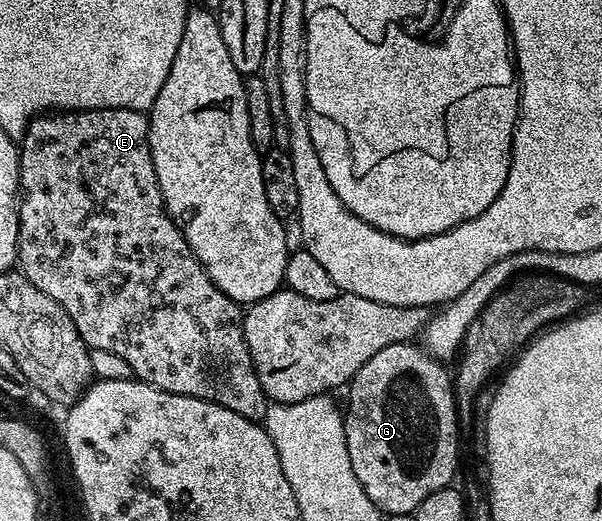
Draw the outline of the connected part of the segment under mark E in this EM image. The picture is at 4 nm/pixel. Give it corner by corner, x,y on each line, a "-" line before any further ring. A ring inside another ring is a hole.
104,108
103,110
83,110
82,112
62,111
60,114
42,114
29,122
29,128
25,131
24,136
19,140
19,159
21,162
21,182
19,185
19,238
17,239
17,258
19,261
19,271
21,275
26,276
36,288
43,294
47,294
47,298
51,298
55,302
59,302
59,306
63,306
63,310
71,318
71,322
75,322
75,330
79,330
79,334
83,338
83,342
90,350
97,348
101,352
106,352
109,356
118,356
127,367
130,368
132,375
136,379
143,381
145,384
155,386
164,392
174,392
180,396
190,396
191,398
199,398
200,400
211,400
214,404
230,408
235,414
239,414
248,420
258,422
264,421
267,410
270,406
270,399
266,396
263,386
259,382
259,374
255,374
255,366
253,359
249,353
249,347
245,341
245,335
241,329
241,321
243,319
242,305
236,304
231,298
227,298
227,294
223,294
223,290
219,290
215,286
215,282
211,282
211,278
207,274
205,267
193,257
193,251
189,243
185,241
184,231
175,223
172,216
165,211
165,203
163,202
163,194
159,190
159,182
155,178
155,166
151,158
151,150
149,149
149,117
146,113
136,112
135,110
123,110
122,108

